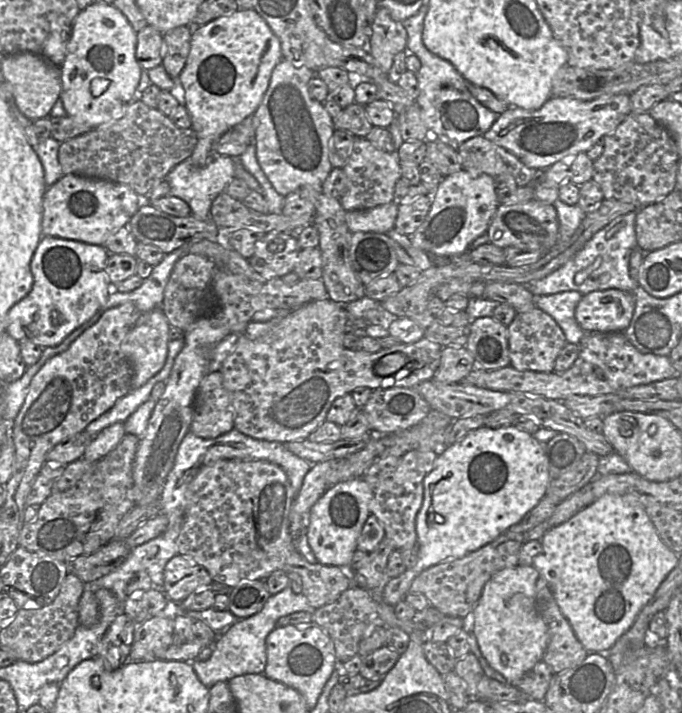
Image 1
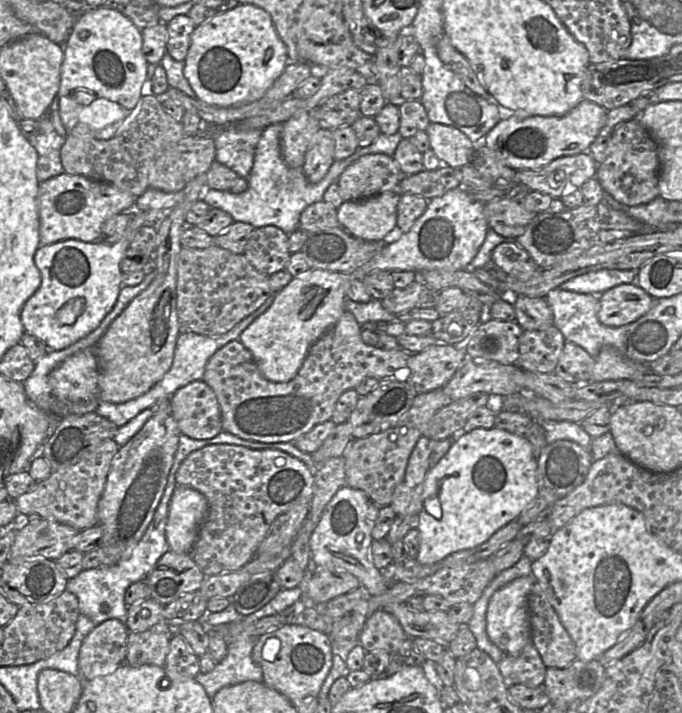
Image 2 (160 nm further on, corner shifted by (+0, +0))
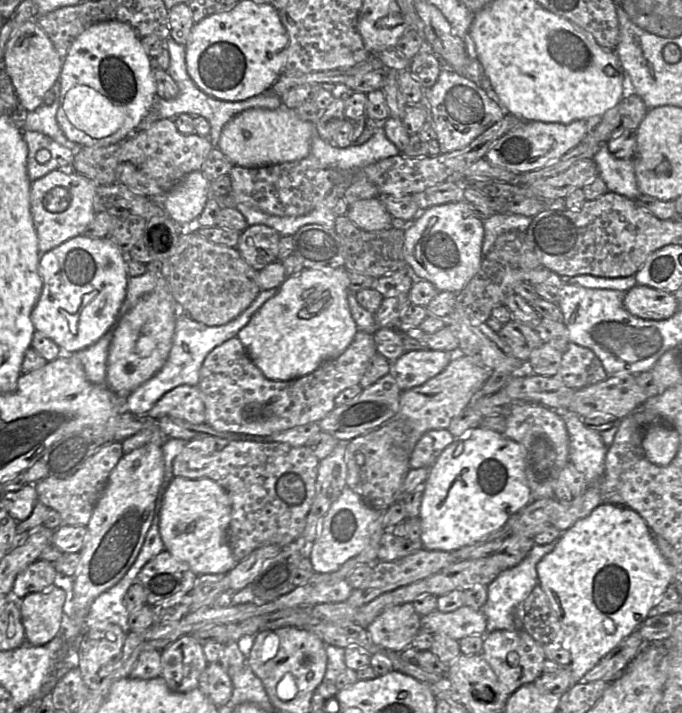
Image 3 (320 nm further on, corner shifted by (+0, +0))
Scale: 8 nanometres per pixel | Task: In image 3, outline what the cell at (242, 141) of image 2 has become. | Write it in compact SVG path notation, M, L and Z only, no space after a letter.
M168 37L163 41L170 56L170 62L167 72L177 83L180 92L178 97L173 100L165 100L157 97L156 95L155 103L153 105L153 111L158 115L158 117L166 119L174 118L175 116L183 113L189 114L192 117L204 117L210 124L210 133L208 135L208 139L210 140L213 148L217 147L218 145L224 125L239 113L251 108L277 109L282 105L281 97L271 91L266 91L243 101L234 102L223 101L206 94L194 83L187 72L185 46L176 43L171 37Z

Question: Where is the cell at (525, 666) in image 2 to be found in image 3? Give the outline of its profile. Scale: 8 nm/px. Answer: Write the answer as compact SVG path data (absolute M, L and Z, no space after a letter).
M522 628L514 630L495 630L486 633L483 637L482 652L496 674L499 682L511 695L524 684L534 683L542 674L545 656L538 643Z

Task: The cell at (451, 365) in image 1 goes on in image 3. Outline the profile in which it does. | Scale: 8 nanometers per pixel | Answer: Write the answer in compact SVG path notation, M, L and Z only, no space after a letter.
M417 350L391 362L390 374L402 391L420 386L441 373L451 362L449 351Z

